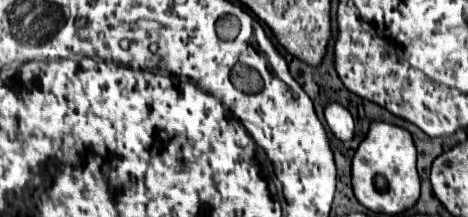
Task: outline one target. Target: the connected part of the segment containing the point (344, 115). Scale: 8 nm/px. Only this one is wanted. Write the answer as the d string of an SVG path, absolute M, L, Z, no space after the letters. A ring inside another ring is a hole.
M328 104L324 110L324 116L326 116L326 122L328 122L332 134L338 140L348 142L354 138L354 120L352 120L352 114L344 106Z

